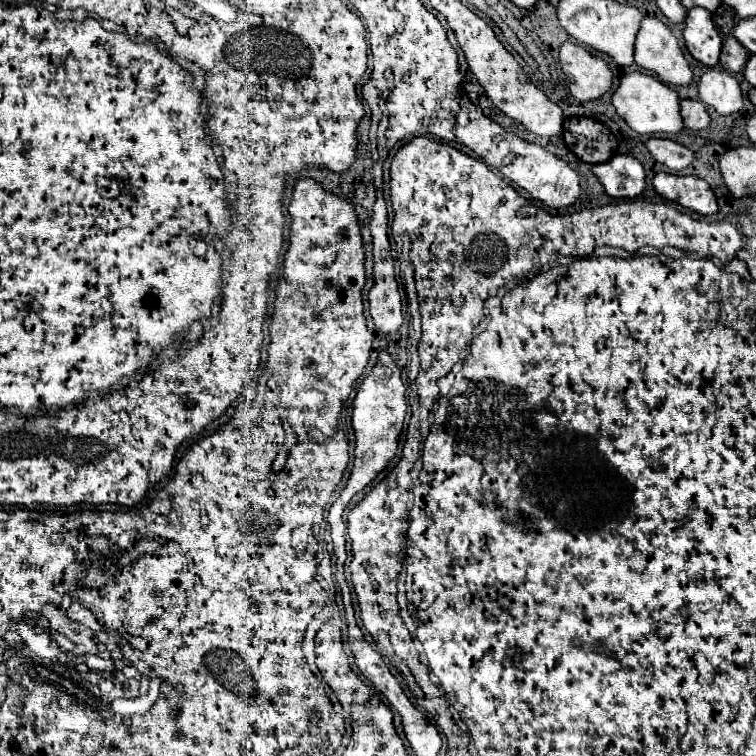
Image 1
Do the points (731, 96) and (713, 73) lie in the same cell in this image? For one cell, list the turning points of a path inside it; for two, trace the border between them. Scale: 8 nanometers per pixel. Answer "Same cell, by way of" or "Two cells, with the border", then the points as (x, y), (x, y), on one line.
Same cell, by way of (725, 93)

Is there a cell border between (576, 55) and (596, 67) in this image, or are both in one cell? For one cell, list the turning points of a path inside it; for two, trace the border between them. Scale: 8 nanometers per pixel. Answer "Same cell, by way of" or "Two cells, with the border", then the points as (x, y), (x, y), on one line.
Same cell, by way of (586, 60)

